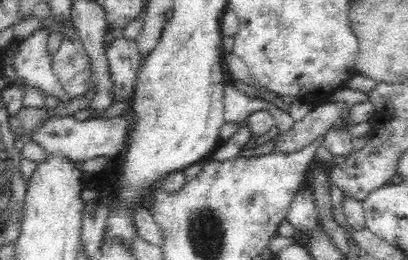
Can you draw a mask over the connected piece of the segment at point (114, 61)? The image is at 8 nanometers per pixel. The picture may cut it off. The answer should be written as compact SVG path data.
M120 37L106 47L105 54L113 75L113 102L130 98L143 60L136 43Z

